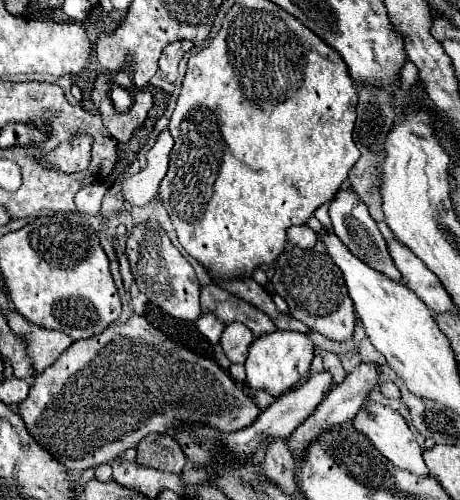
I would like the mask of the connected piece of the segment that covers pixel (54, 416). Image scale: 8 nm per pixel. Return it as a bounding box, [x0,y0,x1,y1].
[18,314,260,472]

